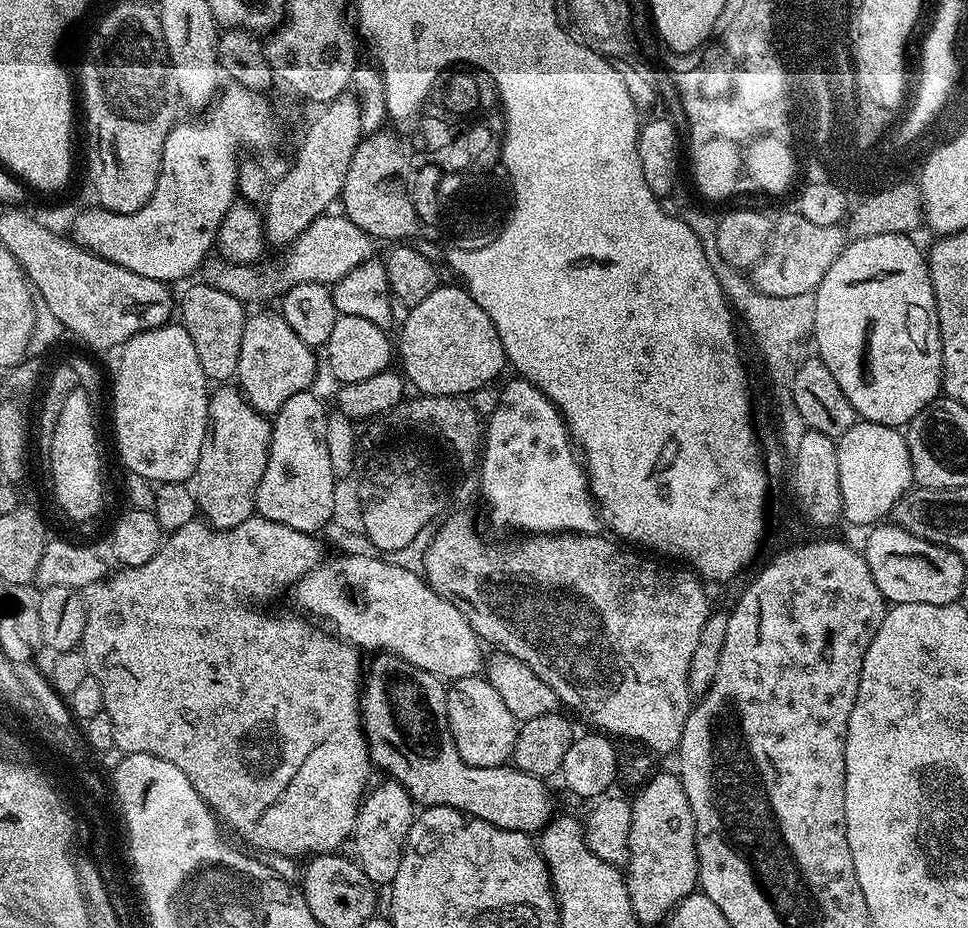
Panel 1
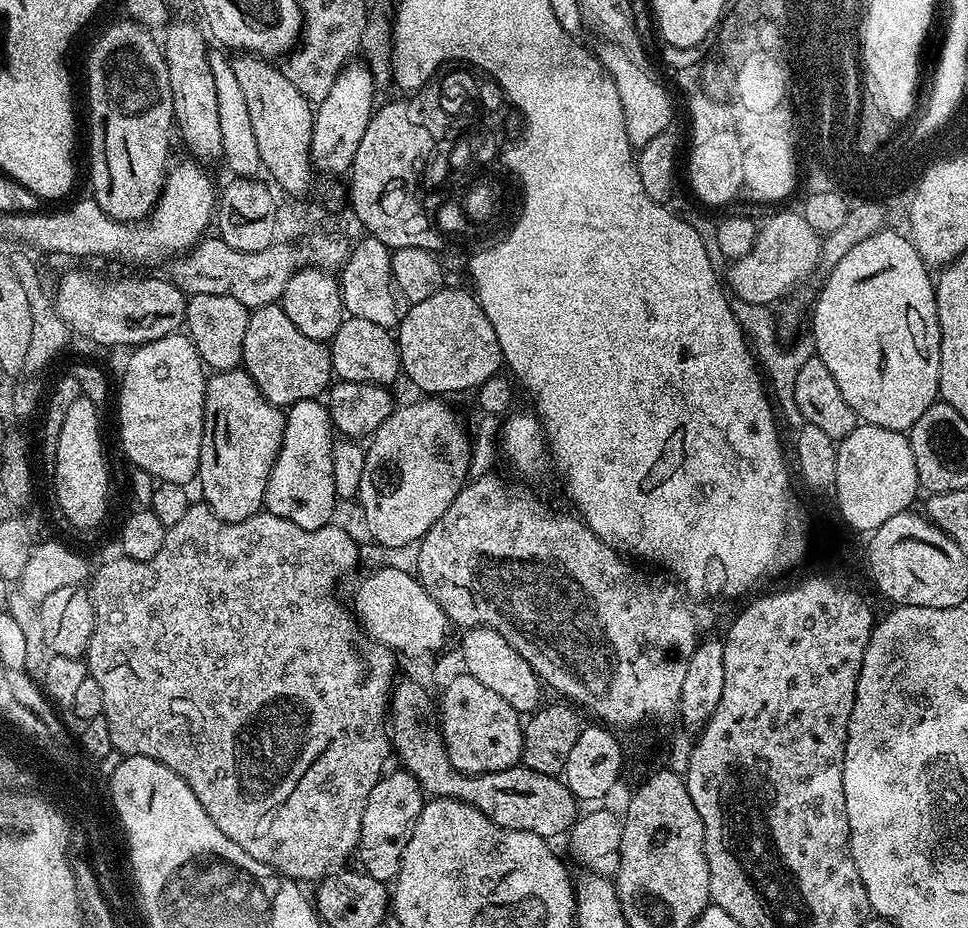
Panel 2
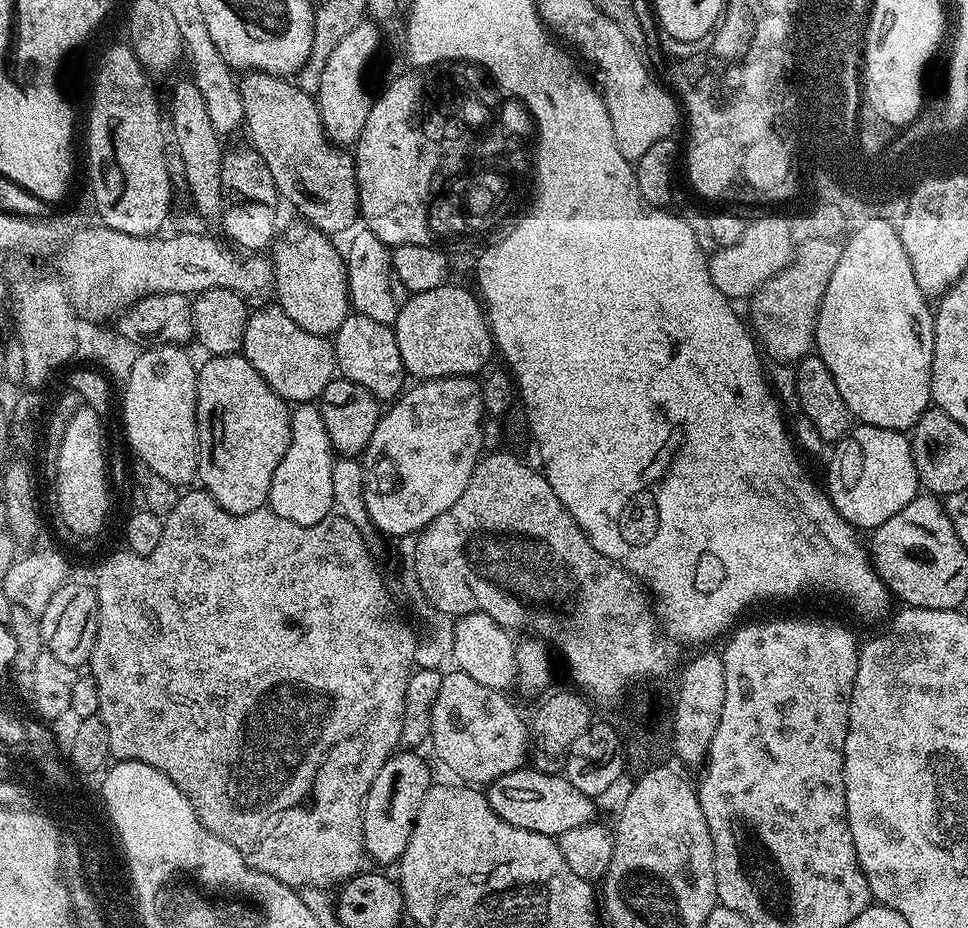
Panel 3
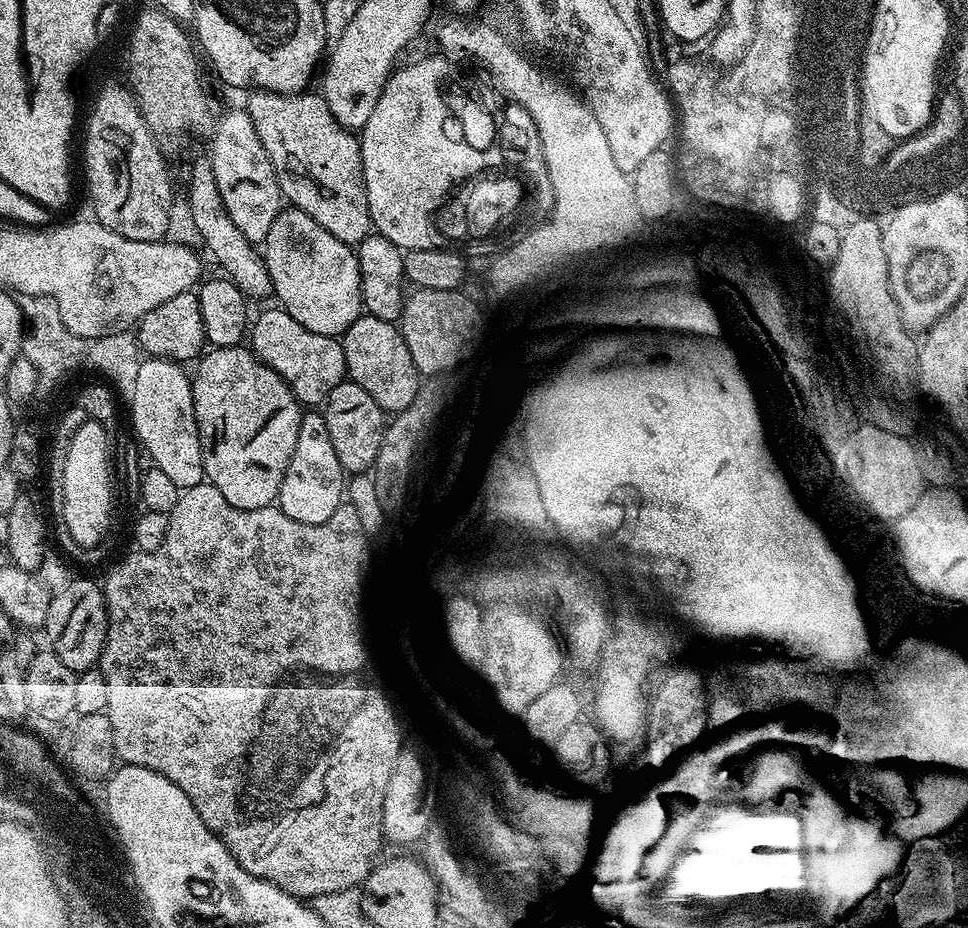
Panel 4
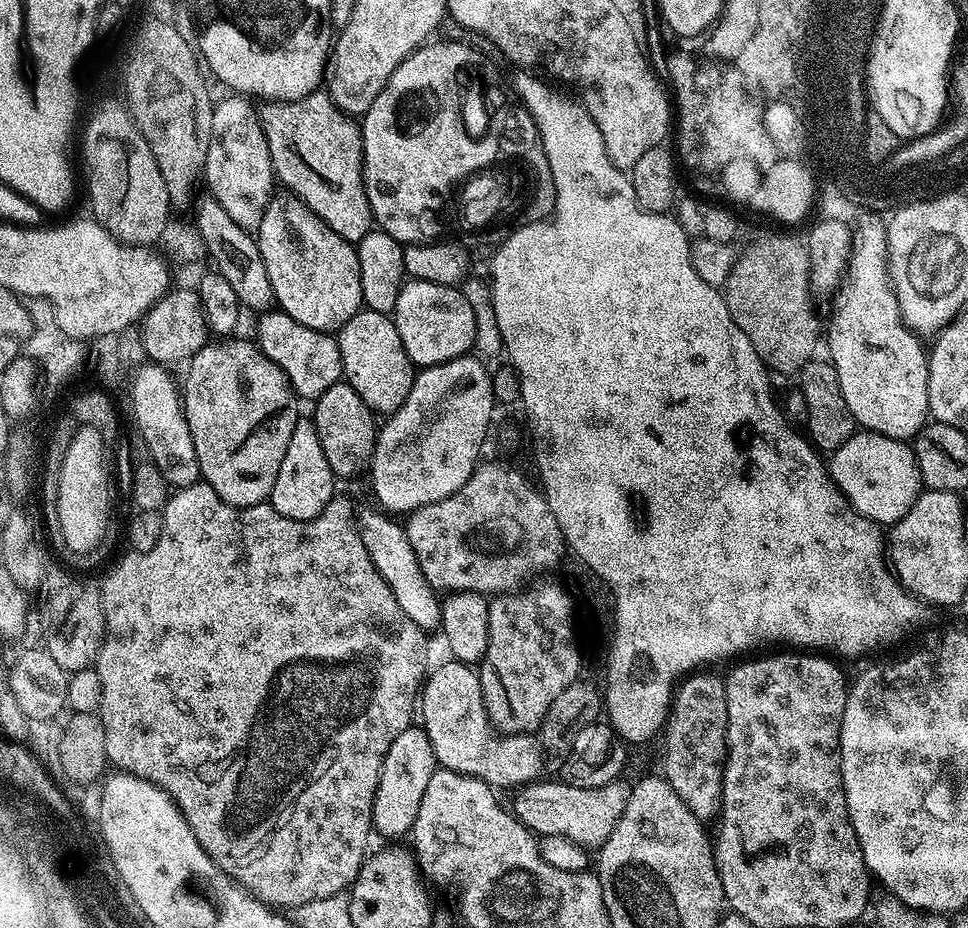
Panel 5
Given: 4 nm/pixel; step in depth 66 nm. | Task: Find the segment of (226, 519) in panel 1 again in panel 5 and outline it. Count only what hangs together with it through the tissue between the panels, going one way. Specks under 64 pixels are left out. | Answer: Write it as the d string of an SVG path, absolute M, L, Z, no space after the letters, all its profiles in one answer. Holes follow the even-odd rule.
M224 338L220 344L208 342L187 361L188 373L182 380L184 417L190 426L190 438L194 438L194 450L198 454L198 466L203 483L217 492L235 508L263 504L274 490L274 478L286 458L286 446L290 446L290 434L294 430L298 413L298 397L292 391L292 383L278 365L266 358L259 344L237 338Z

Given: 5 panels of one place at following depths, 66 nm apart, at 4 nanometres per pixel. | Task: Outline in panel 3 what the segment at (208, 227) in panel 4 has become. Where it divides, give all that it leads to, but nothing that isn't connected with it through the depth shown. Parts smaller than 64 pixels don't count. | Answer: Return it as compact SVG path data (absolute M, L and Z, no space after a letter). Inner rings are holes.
M191 78L180 80L172 88L172 124L170 120L170 136L176 139L180 147L180 164L184 167L184 176L188 179L188 192L192 195L192 204L204 216L221 215L224 203L224 191L222 190L222 166L226 148L223 148L222 138L214 130L214 122L210 122L210 113L206 110L206 101L202 98L202 90Z

